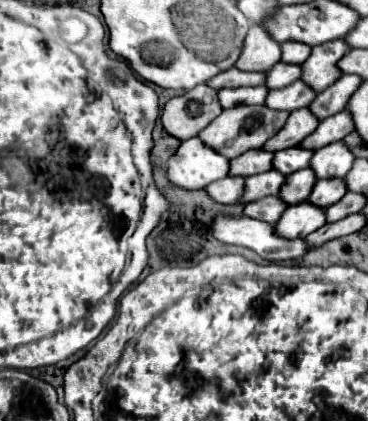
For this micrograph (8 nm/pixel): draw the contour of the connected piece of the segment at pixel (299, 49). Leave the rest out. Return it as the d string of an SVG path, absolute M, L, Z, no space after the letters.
M284 42L282 44L282 62L288 62L288 64L302 64L308 56L310 56L310 46L302 44L302 42Z

